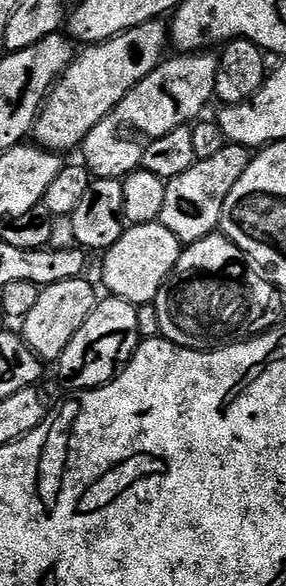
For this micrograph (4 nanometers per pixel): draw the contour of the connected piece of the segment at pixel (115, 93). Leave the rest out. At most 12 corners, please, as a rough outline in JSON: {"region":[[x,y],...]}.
{"region":[[166,23],[86,45],[45,97],[36,145],[76,151],[161,65]]}

